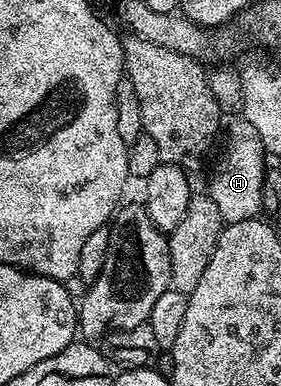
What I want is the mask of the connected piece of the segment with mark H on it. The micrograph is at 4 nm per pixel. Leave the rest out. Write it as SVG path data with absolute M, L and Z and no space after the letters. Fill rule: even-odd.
M238 120L230 126L219 160L211 176L211 184L207 192L218 205L222 221L226 223L256 217L262 209L262 176L265 171L265 153L259 132L250 122Z

